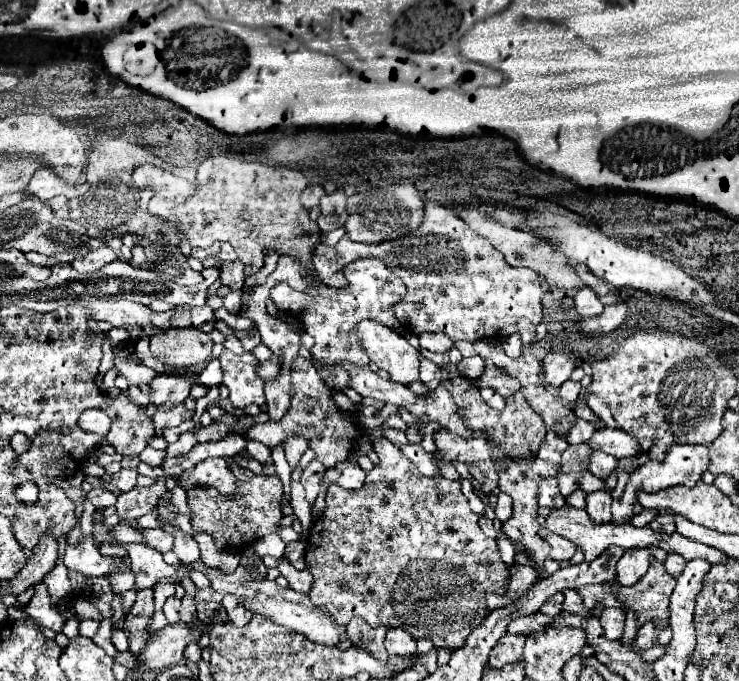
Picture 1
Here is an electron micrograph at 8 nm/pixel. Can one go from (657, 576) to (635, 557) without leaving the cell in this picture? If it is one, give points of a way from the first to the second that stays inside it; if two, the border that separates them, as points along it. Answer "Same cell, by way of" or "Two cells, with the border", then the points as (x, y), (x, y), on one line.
Two cells, with the border (617, 581), (619, 585), (632, 587), (643, 575), (647, 574), (650, 562), (655, 560)

